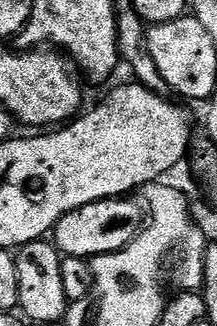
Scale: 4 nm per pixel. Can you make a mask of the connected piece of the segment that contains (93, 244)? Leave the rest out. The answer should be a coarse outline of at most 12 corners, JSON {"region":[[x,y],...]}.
{"region":[[127,197],[65,214],[51,232],[62,256],[125,248],[145,223]]}

